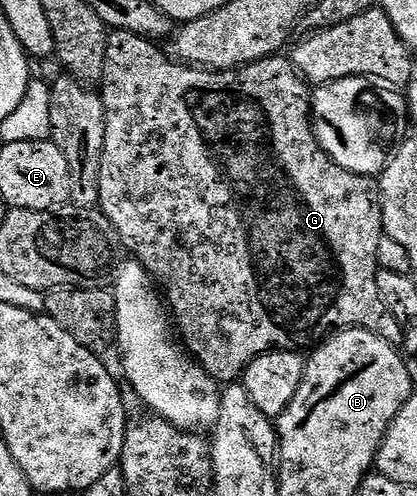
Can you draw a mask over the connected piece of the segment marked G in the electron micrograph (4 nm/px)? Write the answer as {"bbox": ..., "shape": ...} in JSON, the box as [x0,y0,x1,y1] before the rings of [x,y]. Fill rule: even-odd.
{"bbox":[96,31,384,385],"shape":[[[127,31],[109,36],[106,65],[100,80],[106,132],[96,196],[102,201],[102,211],[117,238],[118,235],[122,238],[123,245],[134,254],[131,256],[150,272],[150,278],[164,292],[164,299],[170,302],[169,314],[187,352],[213,377],[215,383],[229,385],[245,372],[246,364],[253,359],[270,351],[313,348],[335,329],[351,326],[352,319],[346,315],[366,315],[377,303],[379,305],[378,250],[384,238],[382,196],[371,176],[345,171],[323,151],[312,126],[311,88],[289,58],[261,59],[233,71],[207,71],[177,62],[158,47],[161,46]]]}

